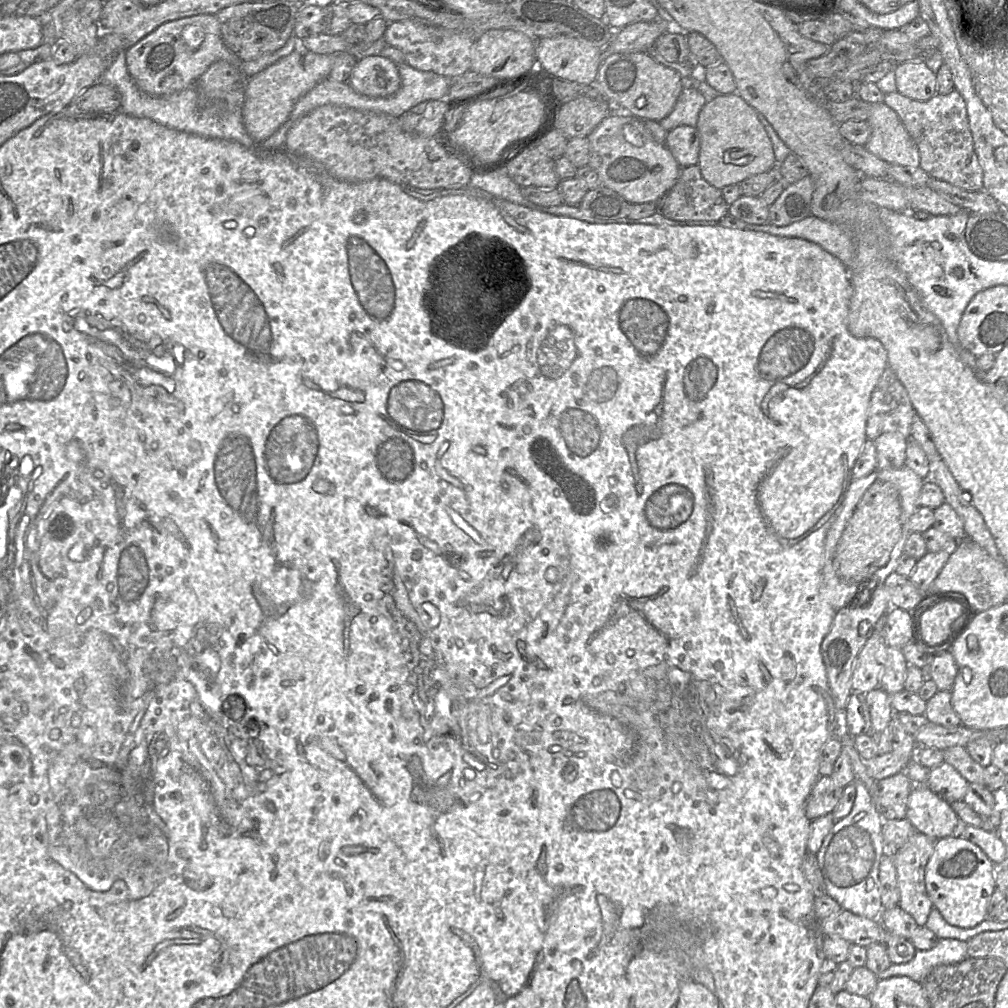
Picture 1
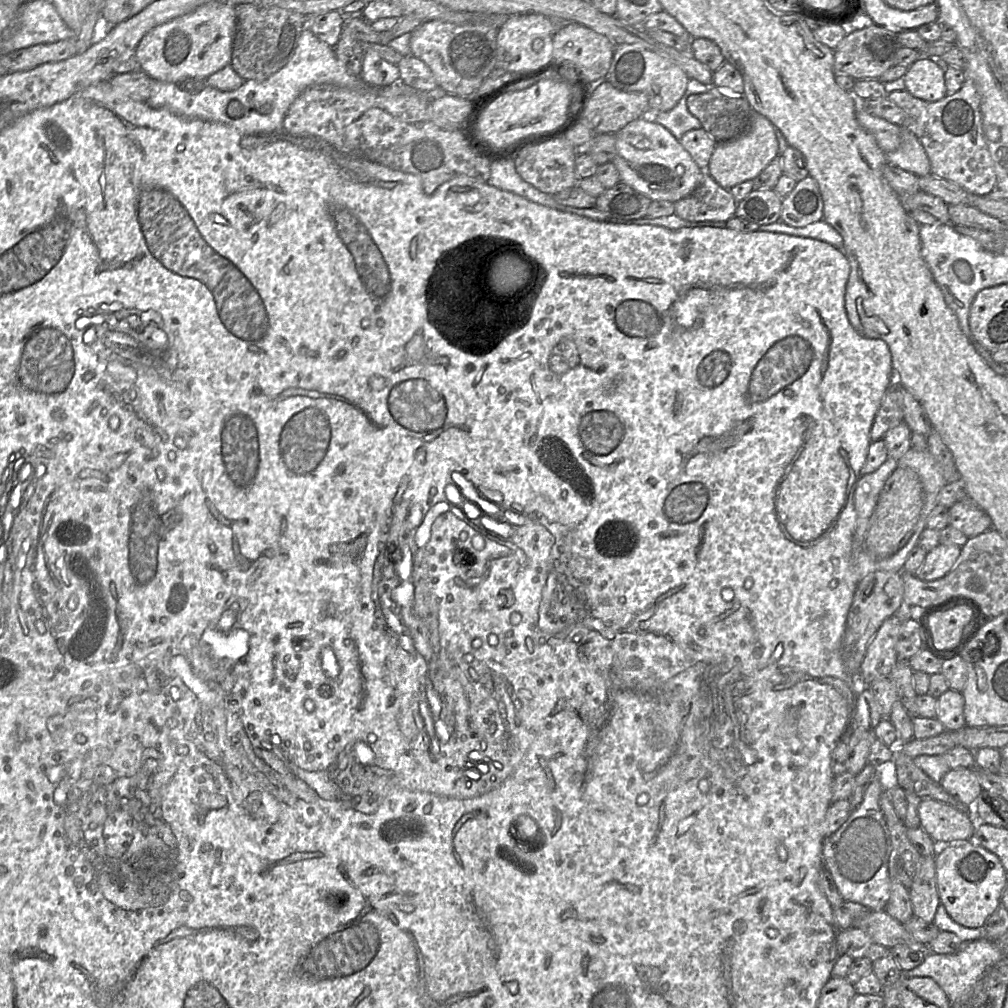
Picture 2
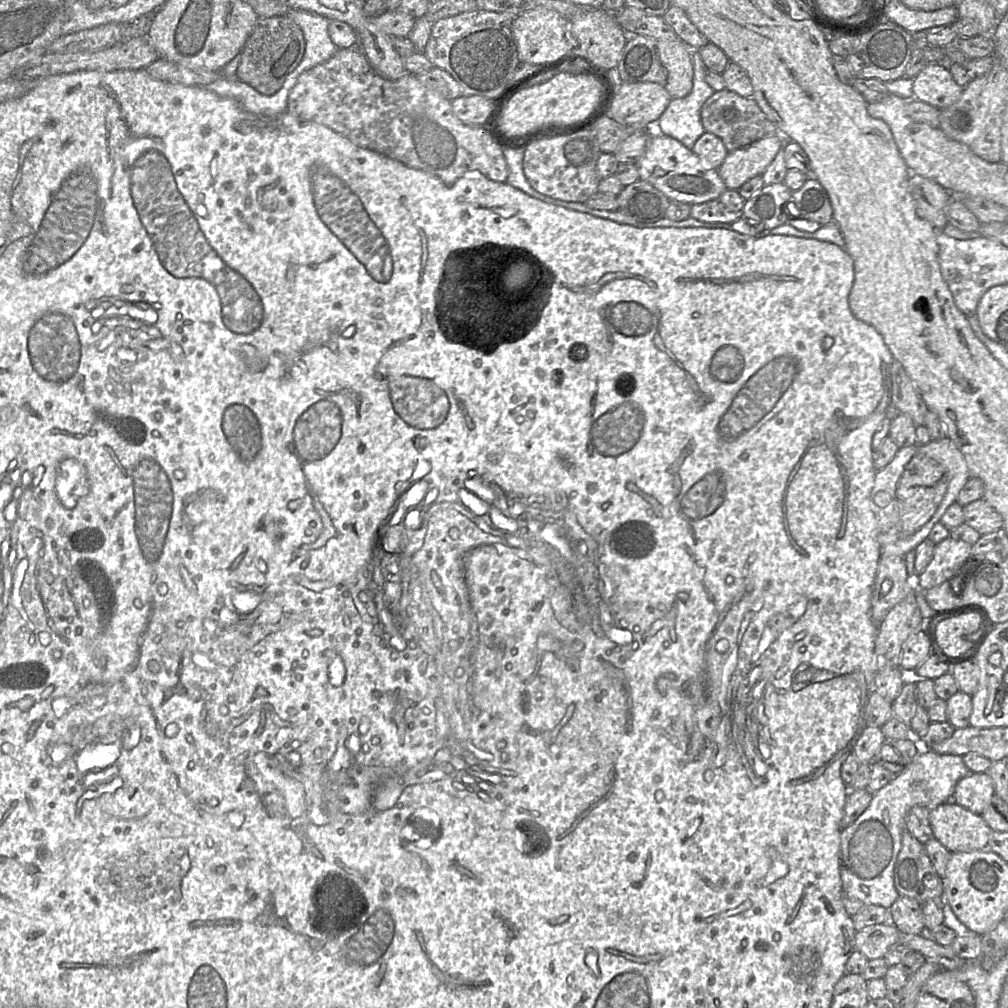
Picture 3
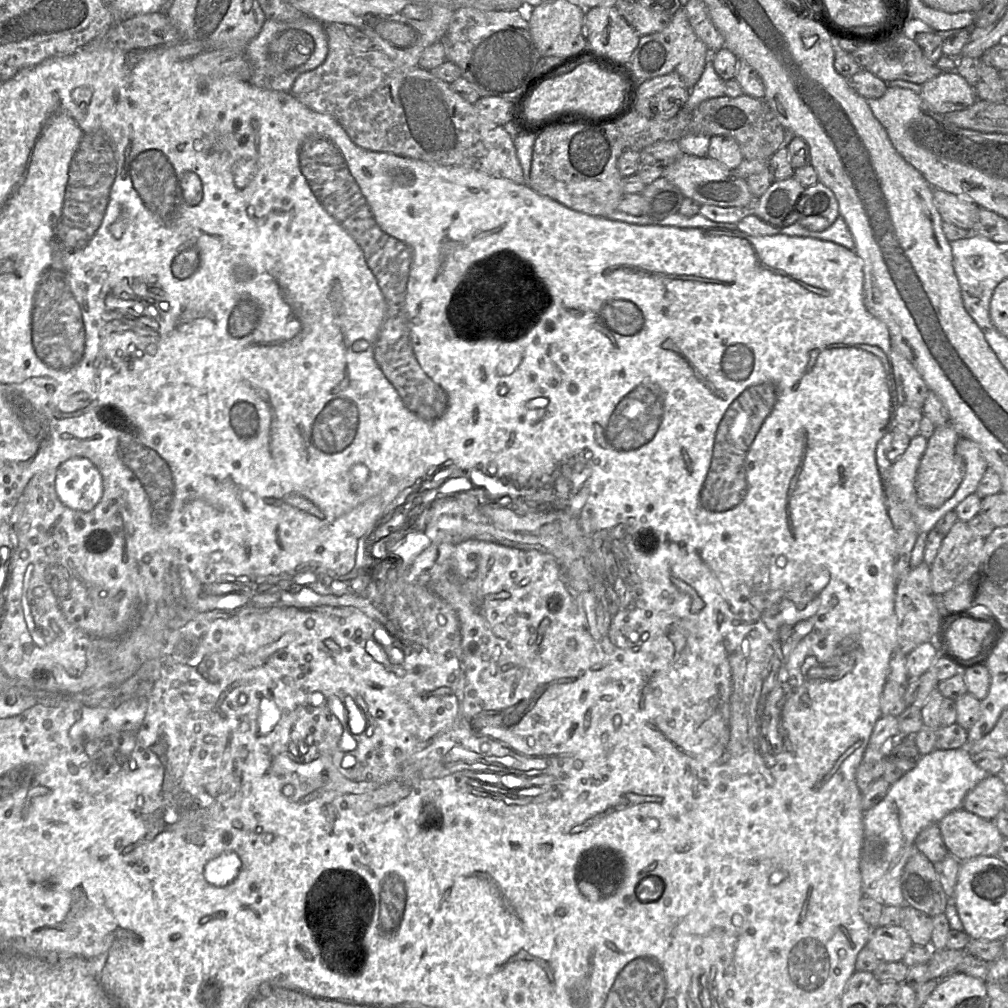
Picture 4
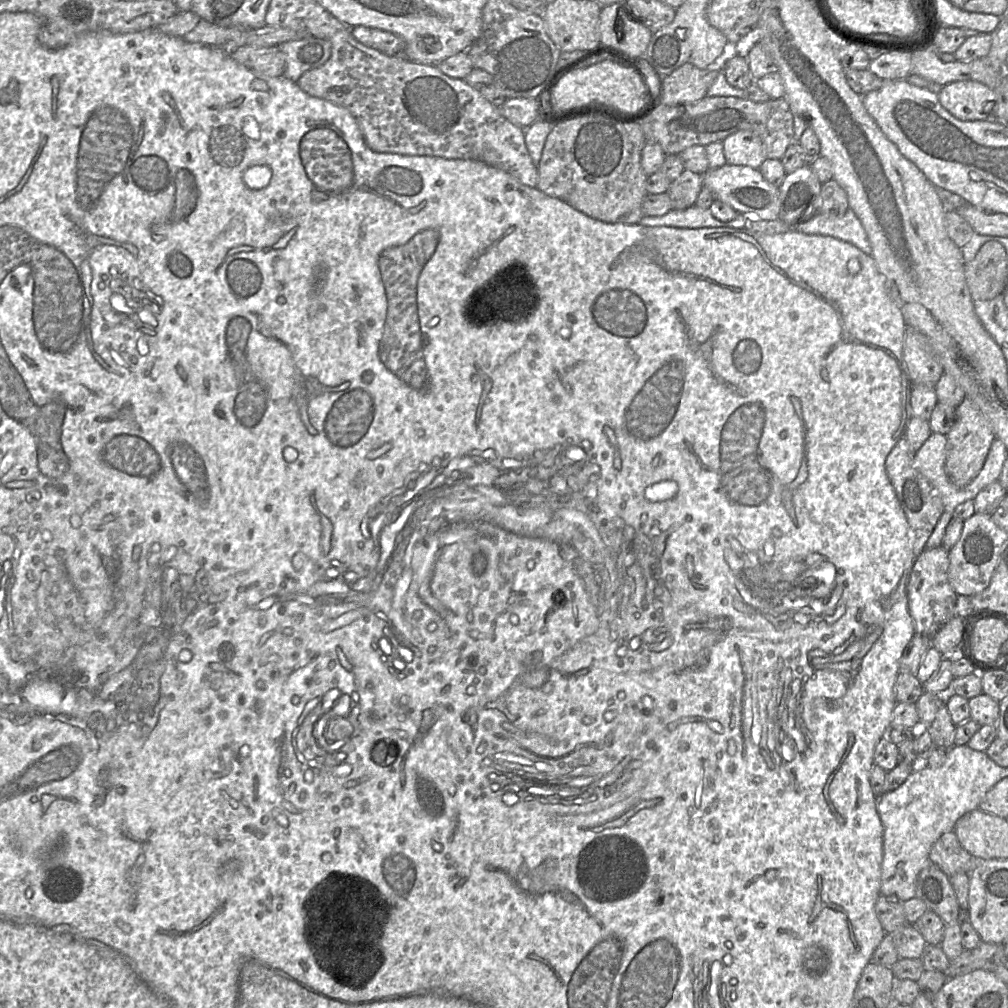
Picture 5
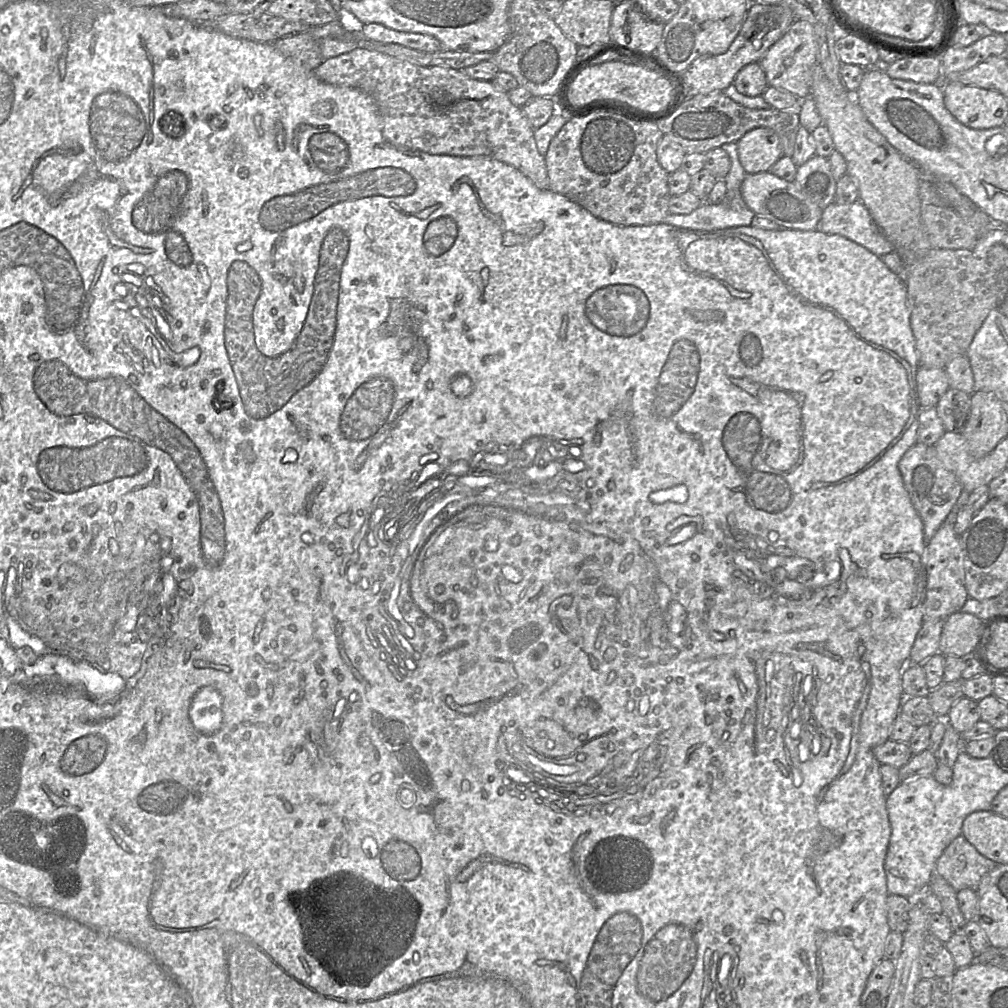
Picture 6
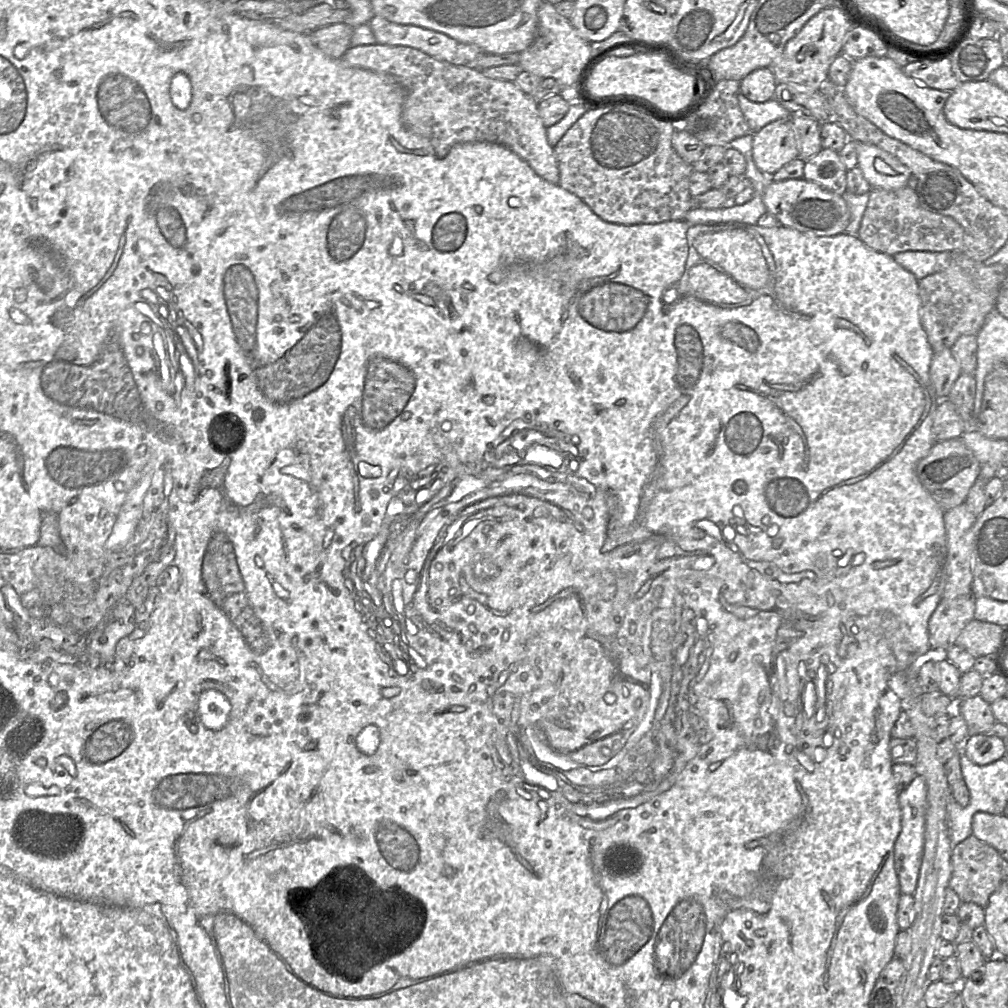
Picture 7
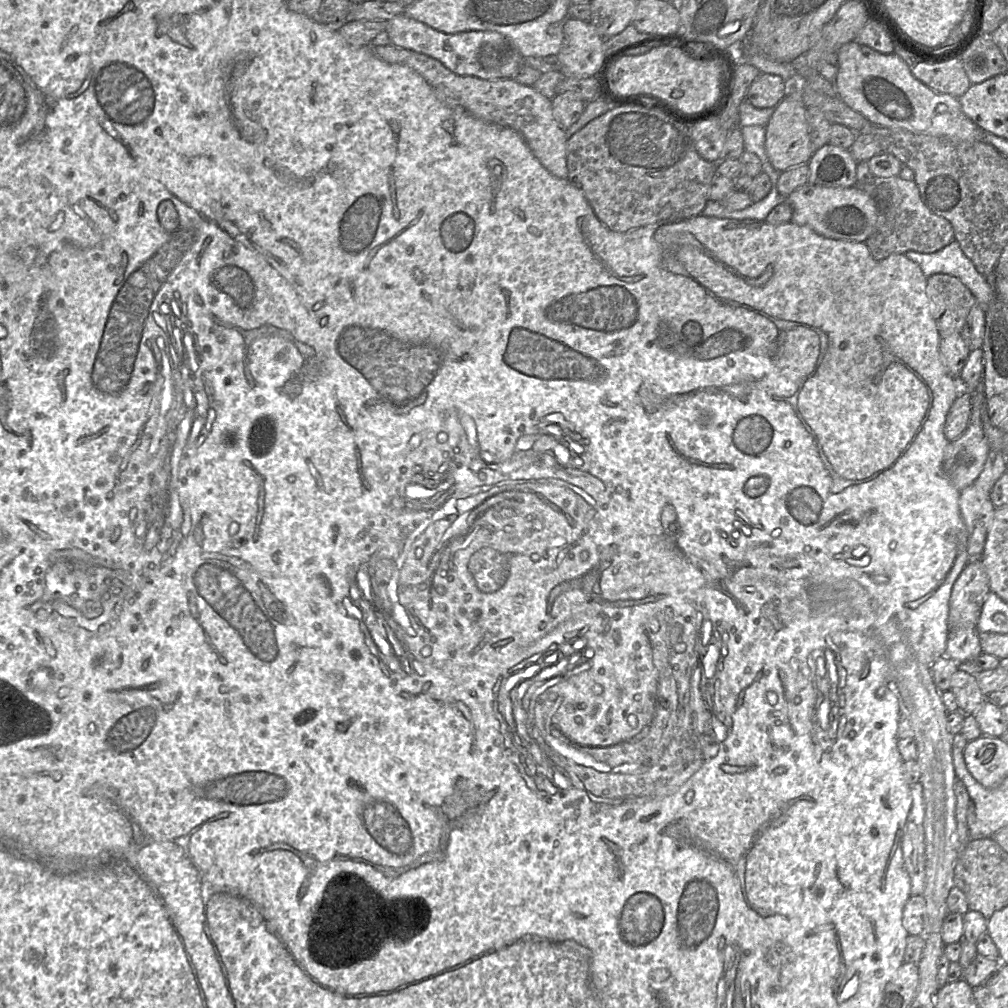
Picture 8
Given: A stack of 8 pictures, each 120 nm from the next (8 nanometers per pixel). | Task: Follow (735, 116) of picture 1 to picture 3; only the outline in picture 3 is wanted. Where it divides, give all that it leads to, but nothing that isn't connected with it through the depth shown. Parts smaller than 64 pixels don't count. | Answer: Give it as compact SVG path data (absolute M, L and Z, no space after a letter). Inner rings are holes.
M775 135L728 152L717 169L727 189L738 191L748 180L762 175L782 149L784 140L782 135Z

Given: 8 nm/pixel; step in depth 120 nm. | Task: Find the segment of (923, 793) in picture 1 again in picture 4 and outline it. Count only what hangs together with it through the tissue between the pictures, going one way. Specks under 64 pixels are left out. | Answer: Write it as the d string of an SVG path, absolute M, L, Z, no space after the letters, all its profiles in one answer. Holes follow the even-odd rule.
M963 808L948 813L938 827L949 854L959 861L997 856L1004 839L992 821Z

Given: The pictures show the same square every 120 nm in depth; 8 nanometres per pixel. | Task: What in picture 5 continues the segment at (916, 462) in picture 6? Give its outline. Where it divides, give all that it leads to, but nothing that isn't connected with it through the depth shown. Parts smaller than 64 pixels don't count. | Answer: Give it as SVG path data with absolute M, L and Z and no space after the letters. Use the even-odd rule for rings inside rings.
M901 438L888 454L885 469L905 513L912 535L913 552L917 558L926 549L926 542L944 512L944 503L938 490L913 467L915 453L908 441Z

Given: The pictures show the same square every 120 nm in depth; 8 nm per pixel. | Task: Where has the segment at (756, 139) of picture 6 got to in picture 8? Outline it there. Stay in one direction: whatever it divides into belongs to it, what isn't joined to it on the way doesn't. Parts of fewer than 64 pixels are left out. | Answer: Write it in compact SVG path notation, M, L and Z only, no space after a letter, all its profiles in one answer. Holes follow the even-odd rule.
M786 95L776 106L765 128L765 150L776 170L783 172L809 162L814 152L811 148L806 107L798 96Z

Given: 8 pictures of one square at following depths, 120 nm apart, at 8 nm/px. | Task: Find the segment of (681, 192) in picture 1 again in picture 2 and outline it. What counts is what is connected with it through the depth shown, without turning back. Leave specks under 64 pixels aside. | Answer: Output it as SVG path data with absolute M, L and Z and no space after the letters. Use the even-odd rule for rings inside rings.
M703 170L702 178L695 190L674 203L675 215L691 222L727 222L735 216L737 209L730 190L721 187Z

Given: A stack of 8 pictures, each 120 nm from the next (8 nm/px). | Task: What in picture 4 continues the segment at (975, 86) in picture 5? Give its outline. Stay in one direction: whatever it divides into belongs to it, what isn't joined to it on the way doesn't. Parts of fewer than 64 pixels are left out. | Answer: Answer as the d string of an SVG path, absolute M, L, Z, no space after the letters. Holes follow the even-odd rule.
M942 71L923 83L919 95L928 109L941 115L962 111L978 100L974 87L956 71Z

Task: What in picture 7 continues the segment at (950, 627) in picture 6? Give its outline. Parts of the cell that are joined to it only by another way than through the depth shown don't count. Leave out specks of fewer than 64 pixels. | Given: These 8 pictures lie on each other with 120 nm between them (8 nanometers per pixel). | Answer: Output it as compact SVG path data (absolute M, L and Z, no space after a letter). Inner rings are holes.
M973 619L961 631L955 644L975 658L990 657L1000 644L1002 632L1000 625Z

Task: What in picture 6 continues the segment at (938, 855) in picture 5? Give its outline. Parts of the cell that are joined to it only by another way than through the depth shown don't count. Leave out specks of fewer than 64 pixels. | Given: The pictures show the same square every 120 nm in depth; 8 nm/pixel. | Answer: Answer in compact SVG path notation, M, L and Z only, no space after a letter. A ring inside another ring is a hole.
M960 835L939 857L935 871L958 892L965 888L977 890L982 878L996 865Z

